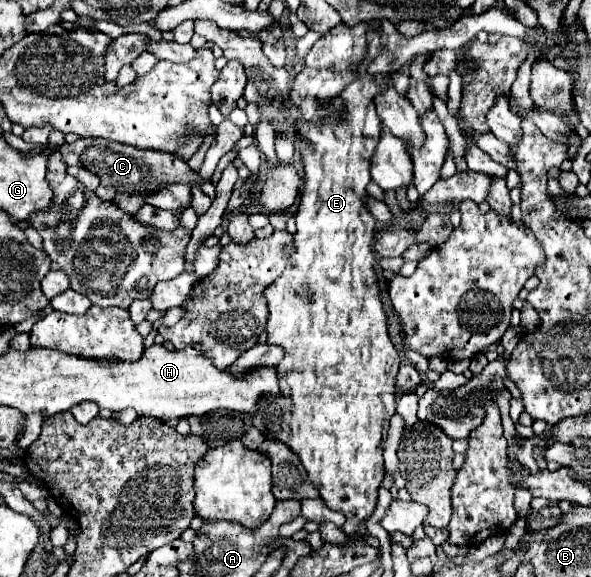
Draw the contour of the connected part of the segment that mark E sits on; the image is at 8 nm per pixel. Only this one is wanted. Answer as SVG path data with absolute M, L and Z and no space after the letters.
M370 32L368 34L368 58L364 60L364 64L360 66L360 74L358 78L340 94L340 98L344 100L346 104L346 116L344 118L338 118L338 116L330 116L330 118L324 118L324 120L318 120L318 122L304 122L300 120L296 124L298 132L300 132L300 138L302 138L302 144L300 144L300 150L302 150L302 162L304 162L304 194L300 198L300 208L296 212L296 226L298 226L298 232L294 234L294 246L296 246L296 252L288 258L288 270L282 272L282 276L272 284L268 286L268 290L264 292L266 300L268 300L268 324L266 324L266 332L268 332L268 344L278 344L284 348L284 358L282 362L276 366L276 374L278 374L278 386L280 386L280 396L284 400L260 400L258 402L258 410L256 414L252 416L252 424L264 434L264 438L270 438L270 440L280 440L284 442L286 446L290 446L290 450L294 450L294 454L298 454L310 482L314 482L314 488L320 492L320 498L328 504L328 508L332 510L338 510L346 516L346 522L342 526L342 532L348 536L348 538L354 538L358 534L358 526L360 522L366 522L374 508L376 508L376 502L378 502L378 488L382 484L382 478L386 474L384 470L384 460L382 460L382 444L386 440L386 434L388 434L388 424L390 424L390 418L394 416L396 412L396 386L394 386L394 378L398 374L398 366L400 366L400 356L394 348L394 344L390 342L388 338L388 332L386 332L386 312L384 312L384 304L380 300L380 286L378 286L378 278L374 274L374 252L372 252L372 242L374 242L374 226L376 226L376 220L374 216L370 214L370 210L366 208L366 202L364 202L364 196L368 196L366 192L366 184L370 182L370 174L368 174L368 168L370 168L370 156L378 144L378 138L380 138L380 128L382 128L382 122L374 110L374 94L382 92L386 88L386 84L378 86L374 76L370 76L366 72L366 66L370 64L372 58L376 58L378 54L382 52L382 46L380 46L380 34L378 32Z

